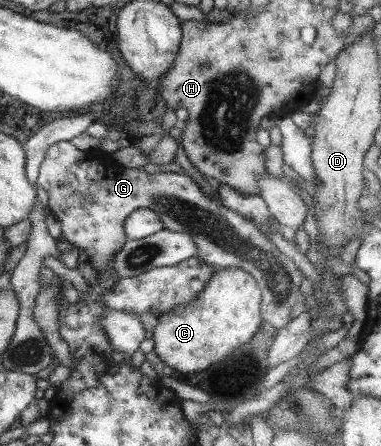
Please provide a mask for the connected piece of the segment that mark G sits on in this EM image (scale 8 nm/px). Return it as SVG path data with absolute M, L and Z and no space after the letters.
M59 141L51 146L44 161L40 164L37 184L41 186L48 197L49 213L61 222L61 234L57 241L69 241L78 249L85 249L89 263L95 270L104 270L113 254L125 245L126 234L124 222L137 209L155 211L165 225L164 229L177 233L187 233L197 244L195 256L214 265L218 269L237 267L250 273L256 280L261 291L261 315L263 319L277 330L283 329L292 319L293 305L298 303L301 283L304 274L297 268L295 262L285 256L255 225L247 222L237 212L225 208L221 202L205 197L196 182L187 175L179 173L155 173L148 175L139 168L123 168L112 162L112 157L99 149L81 151L69 141Z

